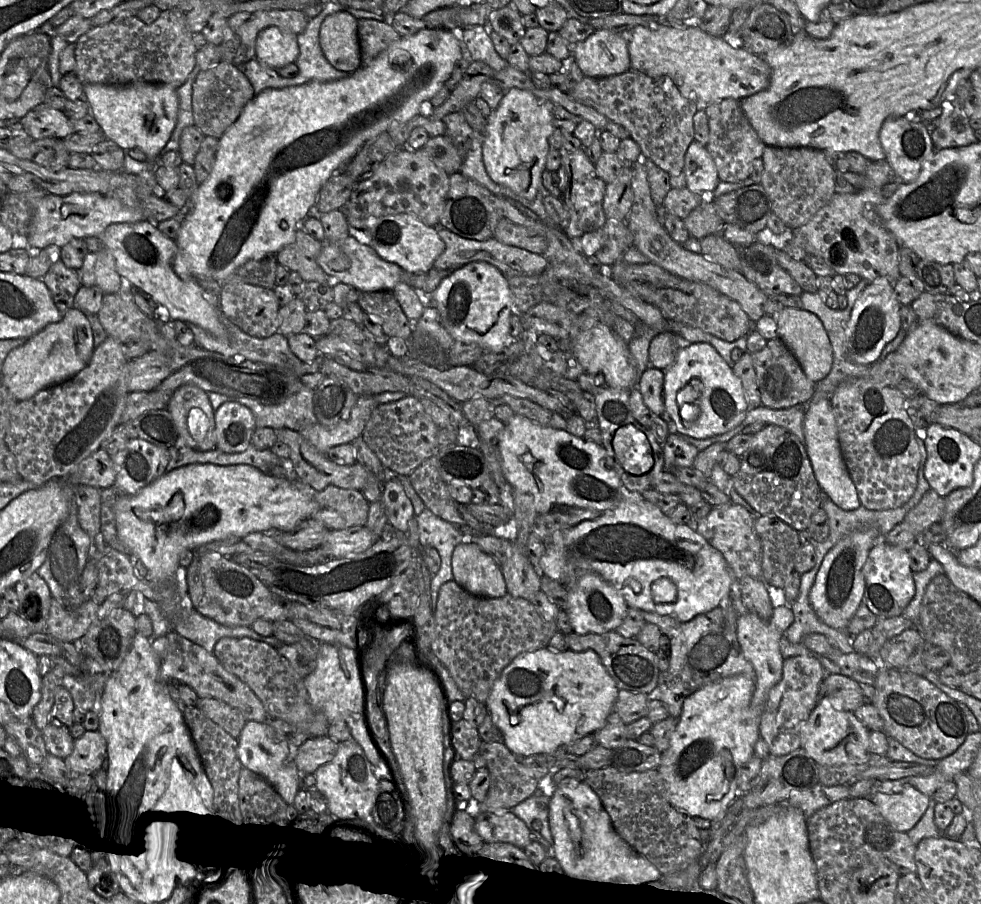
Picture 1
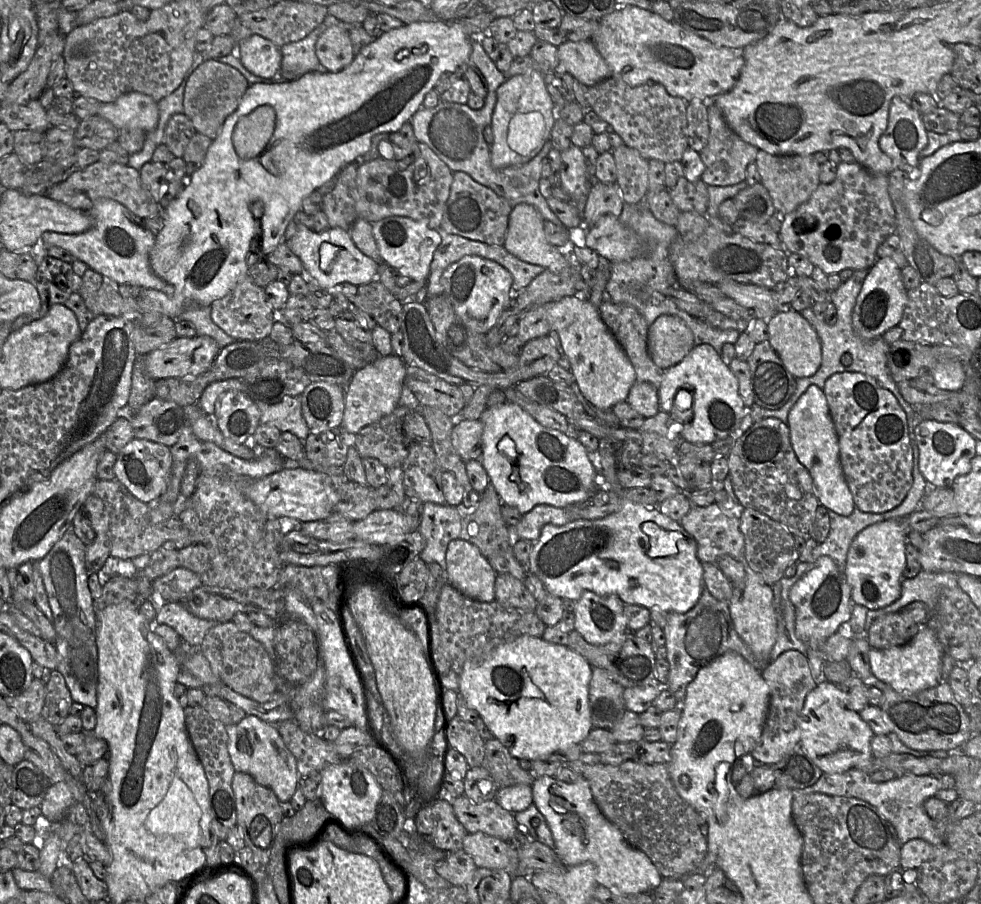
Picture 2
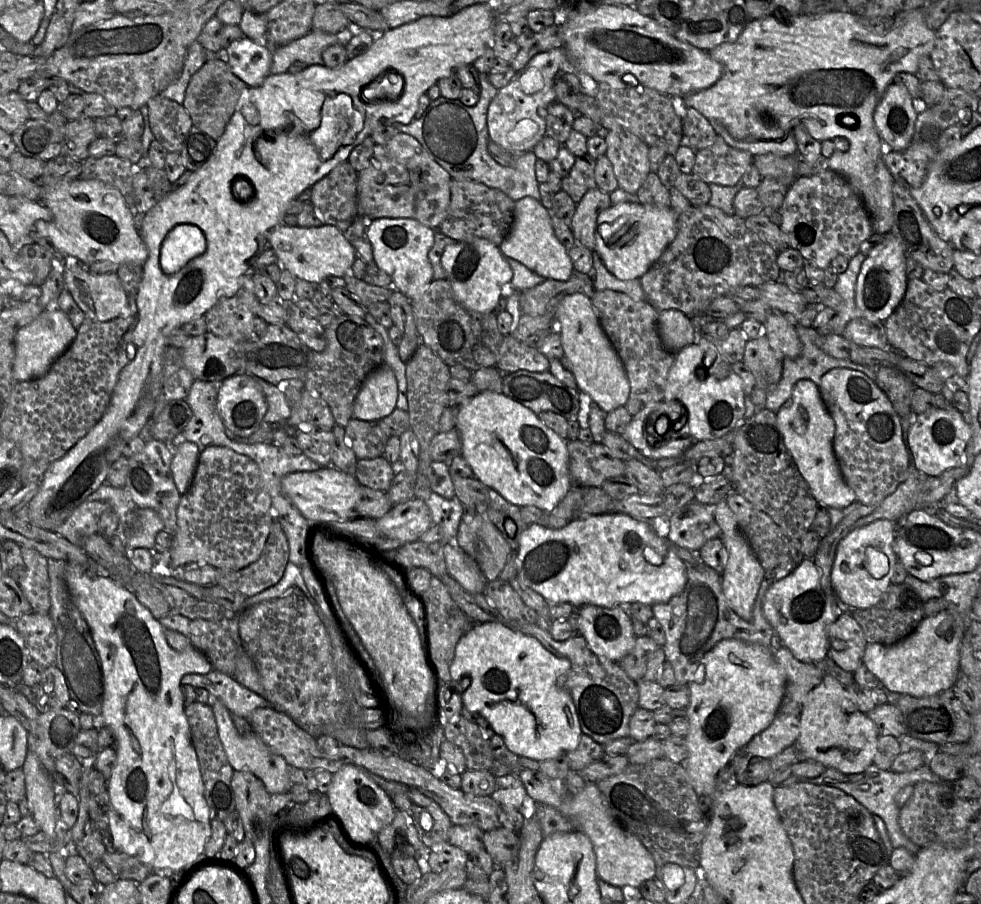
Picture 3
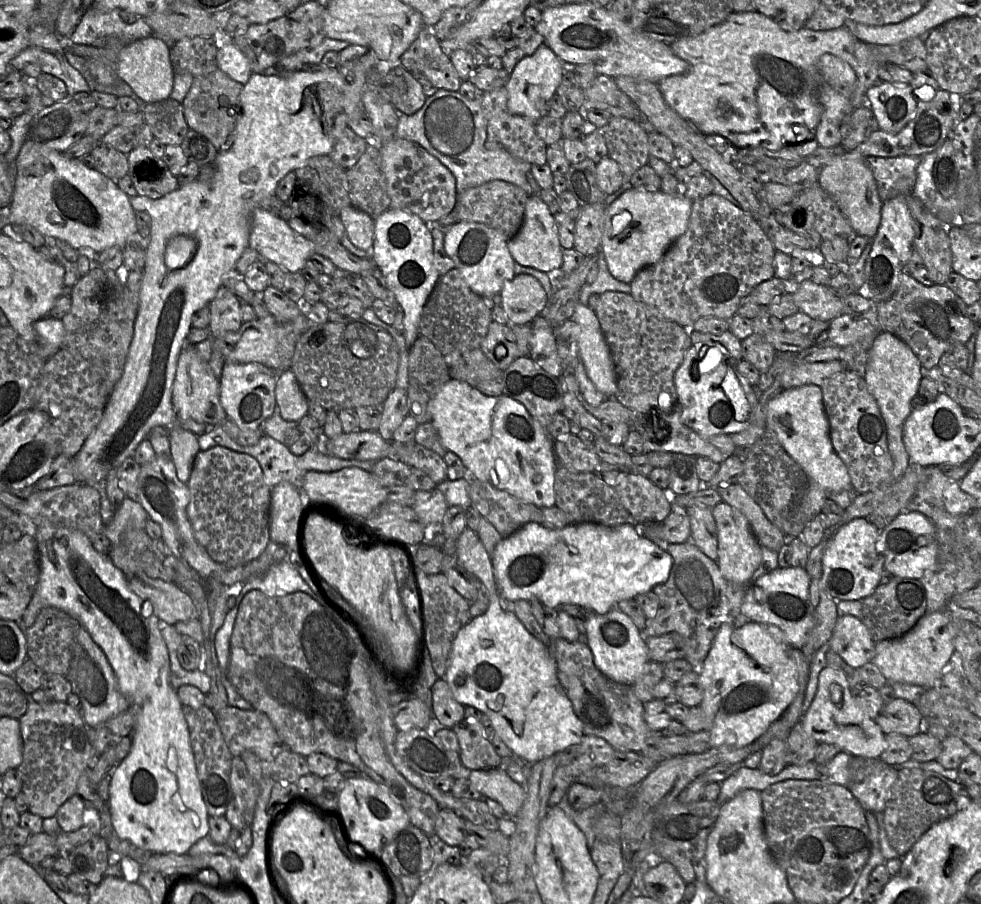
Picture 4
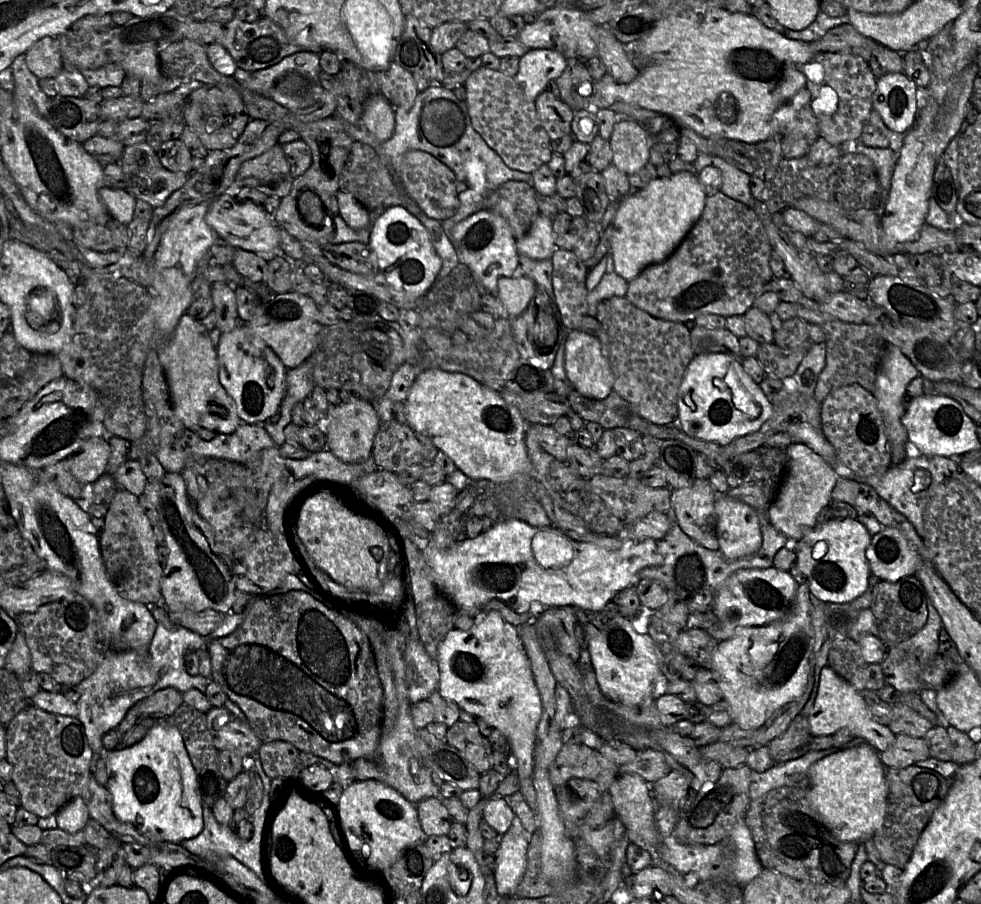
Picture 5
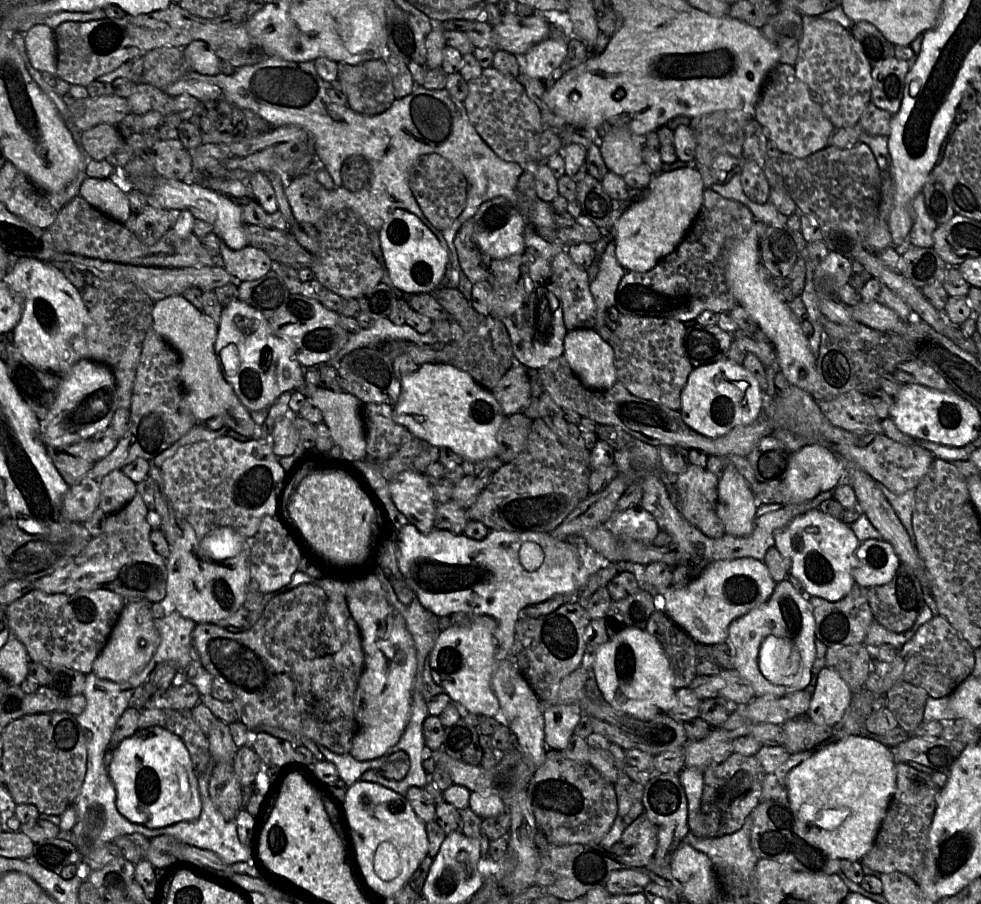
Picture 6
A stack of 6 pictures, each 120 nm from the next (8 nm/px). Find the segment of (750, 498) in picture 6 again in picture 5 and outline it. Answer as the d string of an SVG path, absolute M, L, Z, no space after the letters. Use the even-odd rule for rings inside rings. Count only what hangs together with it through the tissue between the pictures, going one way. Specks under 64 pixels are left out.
M724 494L715 500L716 535L719 551L728 559L755 554L762 544L760 512Z

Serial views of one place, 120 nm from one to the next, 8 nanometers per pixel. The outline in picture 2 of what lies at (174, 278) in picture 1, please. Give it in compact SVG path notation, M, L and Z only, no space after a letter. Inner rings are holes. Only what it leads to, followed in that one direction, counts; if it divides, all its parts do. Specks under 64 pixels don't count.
M107 198L97 200L88 212L93 223L85 232L65 234L47 231L42 235L42 241L67 250L76 260L83 261L89 268L119 284L133 284L173 294L173 288L151 269L150 252L155 244L155 235L144 226L141 218L121 203Z

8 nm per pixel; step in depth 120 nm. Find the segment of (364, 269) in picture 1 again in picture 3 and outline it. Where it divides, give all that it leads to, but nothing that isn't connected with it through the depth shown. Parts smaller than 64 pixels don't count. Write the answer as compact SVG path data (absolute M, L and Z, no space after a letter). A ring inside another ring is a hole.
M282 222L269 232L268 246L275 251L282 268L289 271L296 279L314 285L329 276L346 277L351 273L357 259L357 253L346 234L329 224L299 227L288 226Z

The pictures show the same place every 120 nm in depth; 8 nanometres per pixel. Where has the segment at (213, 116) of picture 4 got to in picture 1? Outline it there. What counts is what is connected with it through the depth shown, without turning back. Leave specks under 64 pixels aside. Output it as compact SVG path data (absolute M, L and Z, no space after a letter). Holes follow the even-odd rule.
M220 61L215 66L200 71L195 79L192 95L194 124L205 136L219 139L254 96L252 84L237 66Z

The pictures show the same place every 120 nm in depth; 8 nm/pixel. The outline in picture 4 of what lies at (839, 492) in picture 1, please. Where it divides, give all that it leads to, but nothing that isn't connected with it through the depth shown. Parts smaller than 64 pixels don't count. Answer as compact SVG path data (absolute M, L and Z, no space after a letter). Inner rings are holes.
M814 384L784 390L765 406L766 429L774 432L788 454L799 464L807 478L828 493L853 489L843 461L835 452L830 438L822 390Z

